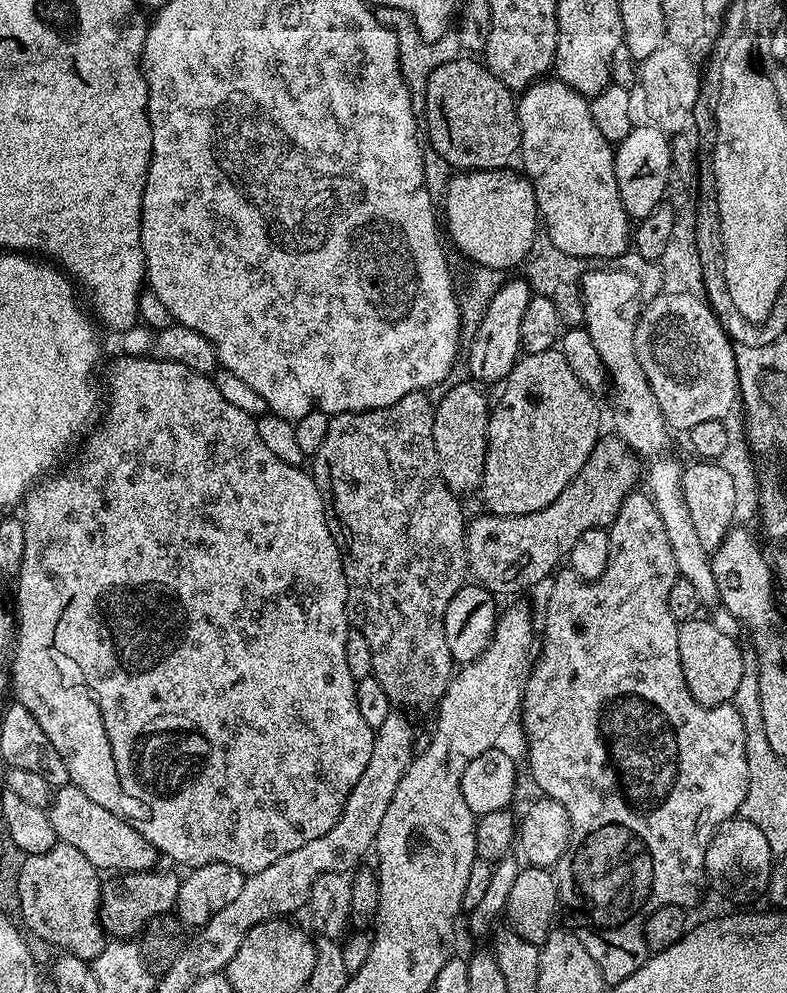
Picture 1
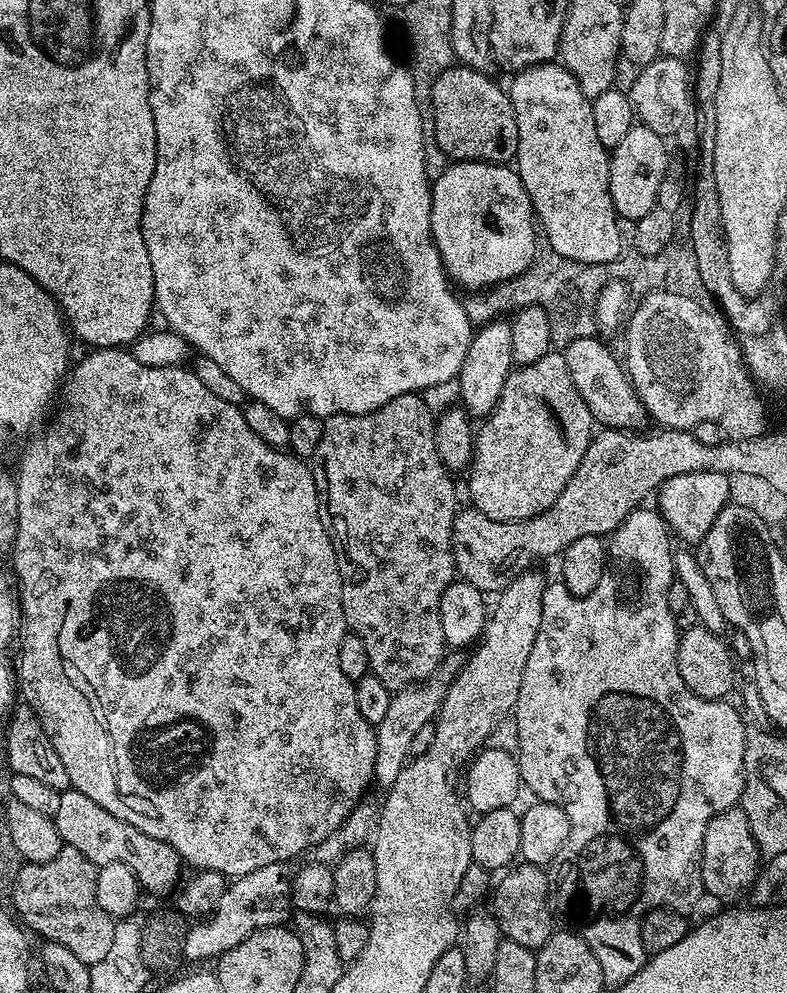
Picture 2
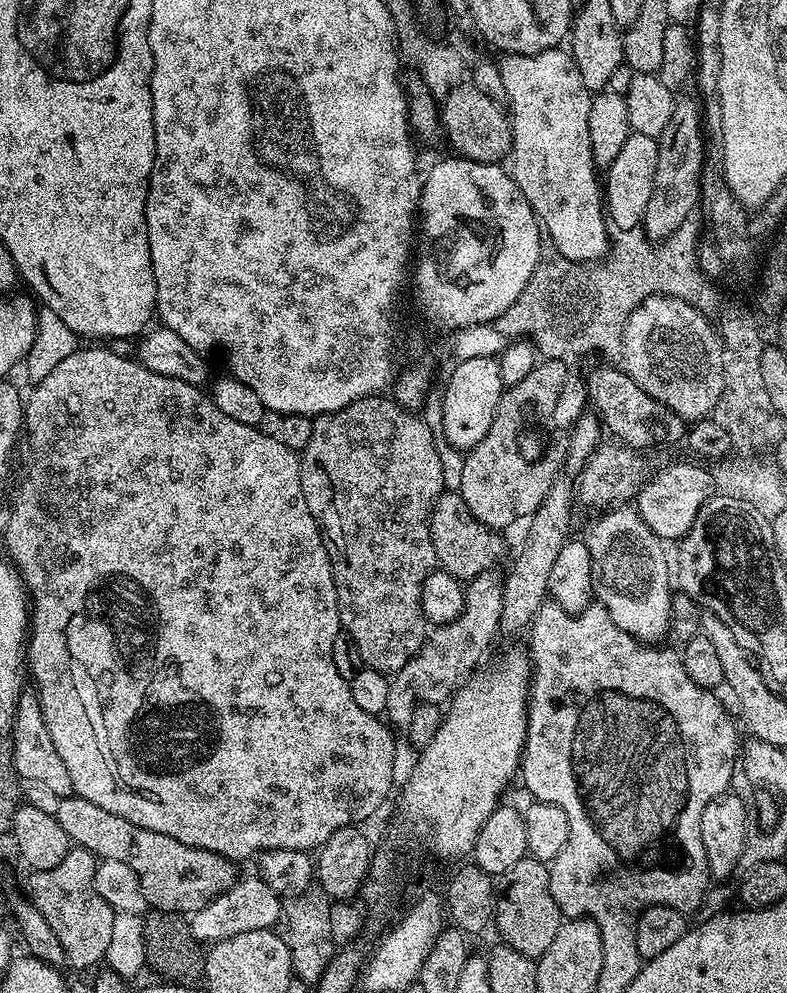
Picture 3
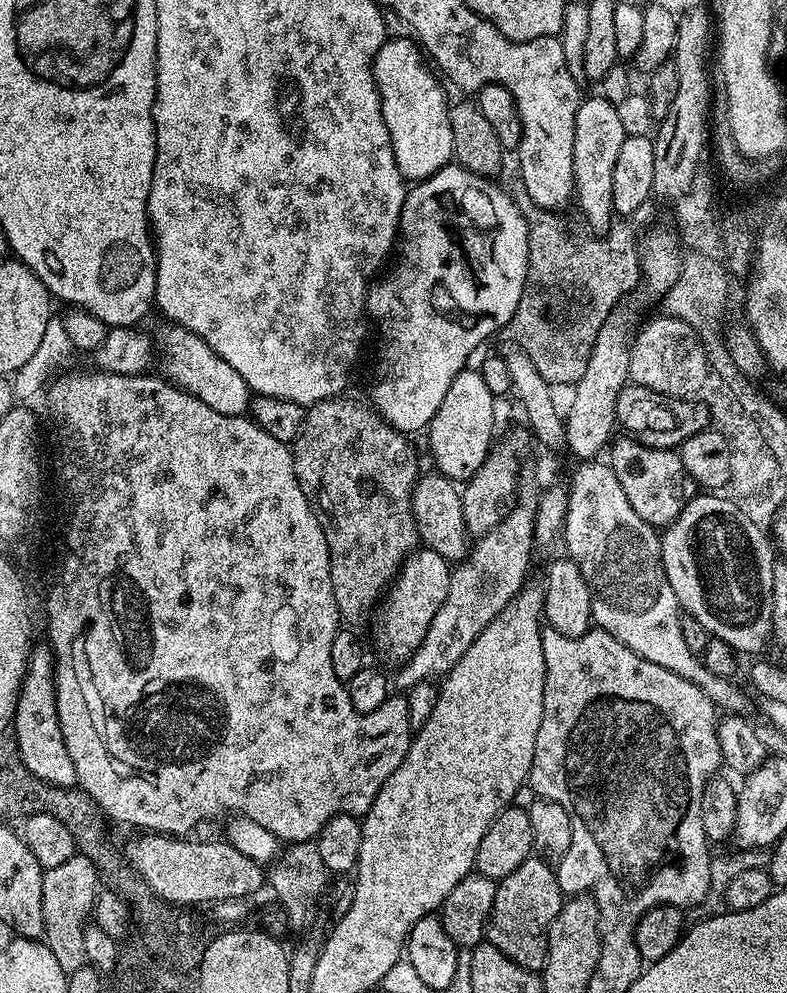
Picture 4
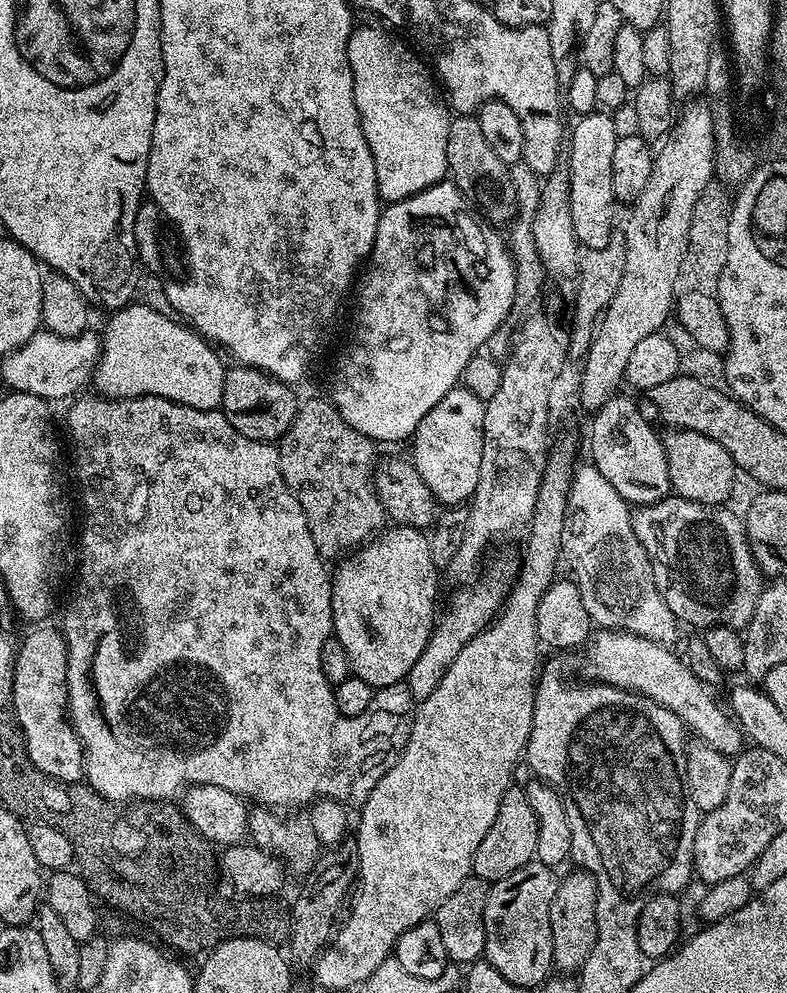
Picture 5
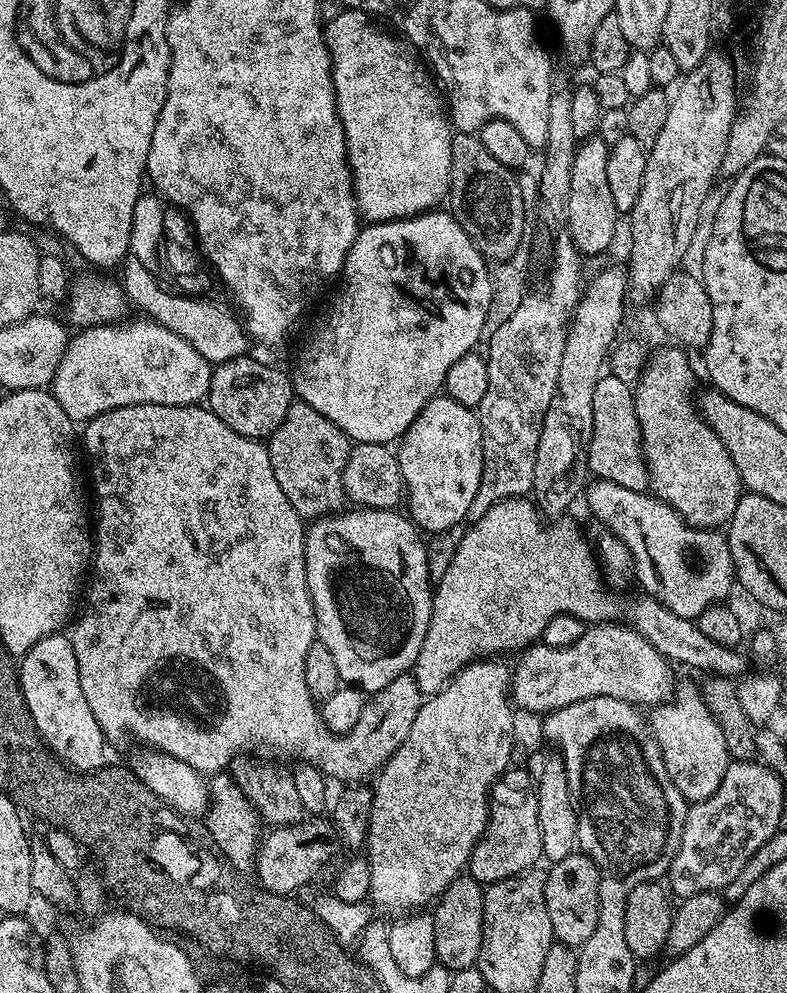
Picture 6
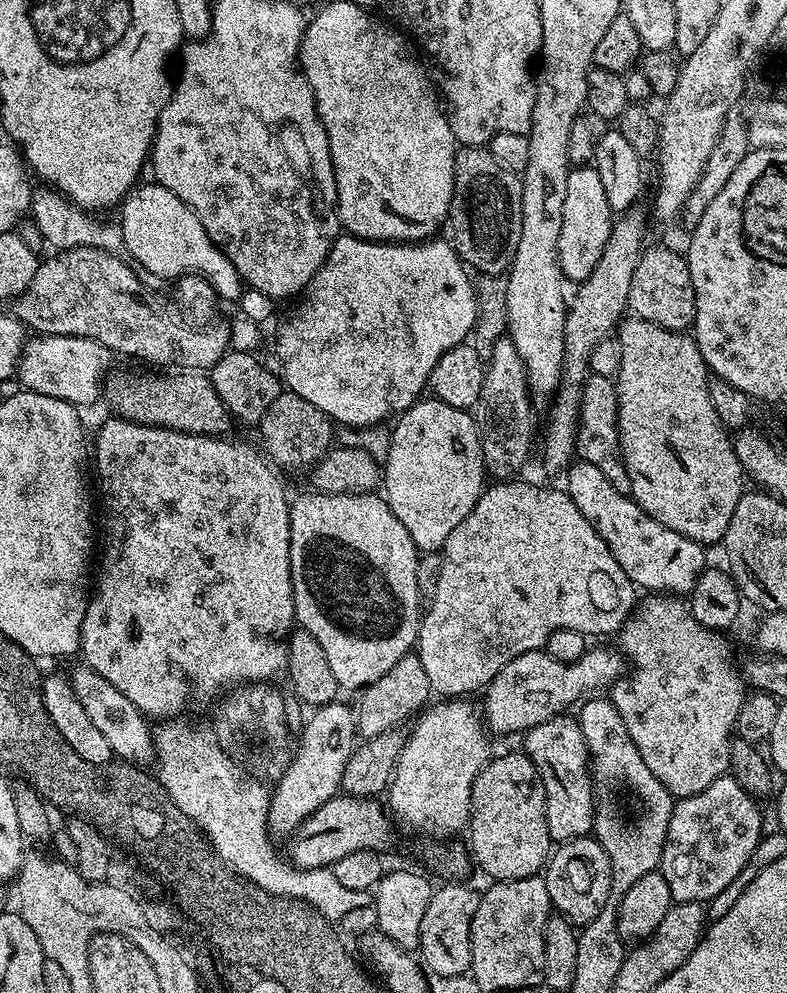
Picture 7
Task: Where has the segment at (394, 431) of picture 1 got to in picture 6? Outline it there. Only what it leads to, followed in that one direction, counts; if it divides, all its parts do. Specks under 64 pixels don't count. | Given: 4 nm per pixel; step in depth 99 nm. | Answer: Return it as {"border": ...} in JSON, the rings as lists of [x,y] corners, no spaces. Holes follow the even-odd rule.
{"border":[[[293,402],[278,430],[268,437],[266,447],[282,494],[286,494],[290,506],[294,506],[305,521],[319,520],[321,516],[333,515],[345,507],[344,471],[353,445],[348,435],[338,430],[330,418],[318,414],[314,406]]]}

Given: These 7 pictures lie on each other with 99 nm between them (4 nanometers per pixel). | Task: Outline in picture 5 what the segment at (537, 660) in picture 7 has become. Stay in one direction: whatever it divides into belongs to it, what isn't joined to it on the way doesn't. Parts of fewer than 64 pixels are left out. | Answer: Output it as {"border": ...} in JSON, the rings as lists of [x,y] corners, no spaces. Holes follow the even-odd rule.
{"border":[[[593,631],[584,652],[584,668],[589,672],[593,681],[609,684],[615,688],[625,688],[628,692],[637,692],[646,698],[650,698],[654,702],[658,702],[660,706],[666,706],[666,710],[670,710],[674,714],[678,714],[678,718],[689,729],[692,728],[697,732],[699,739],[703,743],[709,744],[714,750],[718,750],[723,756],[732,758],[737,755],[745,747],[746,736],[741,731],[740,725],[725,709],[720,709],[715,698],[711,696],[709,685],[703,684],[691,670],[688,669],[687,663],[679,655],[678,657],[672,653],[673,649],[665,644],[659,644],[658,641],[651,641],[650,638],[636,636],[634,633],[622,631]]]}

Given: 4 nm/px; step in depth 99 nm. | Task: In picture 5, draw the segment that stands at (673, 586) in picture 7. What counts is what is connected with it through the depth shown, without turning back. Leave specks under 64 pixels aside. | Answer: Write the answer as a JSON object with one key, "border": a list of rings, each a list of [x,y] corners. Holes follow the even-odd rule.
{"border":[[[670,494],[656,504],[637,507],[632,512],[634,533],[652,560],[654,582],[662,601],[676,616],[677,621],[693,624],[693,629],[703,630],[721,624],[727,628],[743,630],[758,606],[760,591],[766,583],[744,533],[744,521],[728,506],[699,504],[681,496]]]}

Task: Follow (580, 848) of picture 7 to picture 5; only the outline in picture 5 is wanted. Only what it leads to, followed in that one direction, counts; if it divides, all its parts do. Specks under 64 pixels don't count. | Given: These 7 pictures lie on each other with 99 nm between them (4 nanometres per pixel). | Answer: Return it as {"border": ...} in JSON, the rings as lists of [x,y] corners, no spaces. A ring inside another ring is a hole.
{"border":[[[572,870],[556,886],[554,902],[550,902],[550,934],[552,935],[552,963],[561,973],[576,974],[590,958],[598,934],[596,907],[598,886],[595,878],[583,870]]]}

